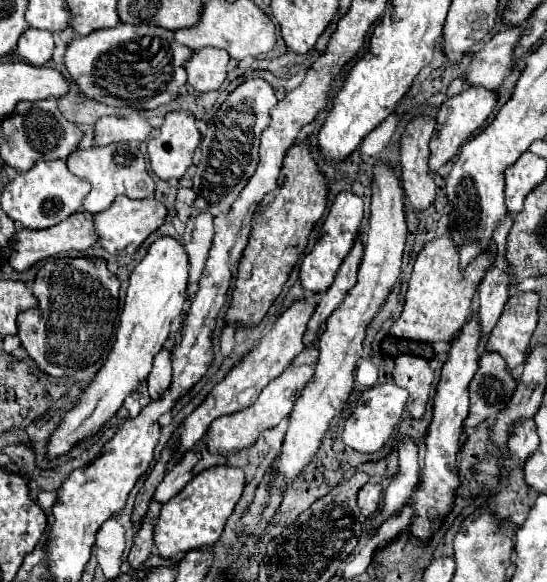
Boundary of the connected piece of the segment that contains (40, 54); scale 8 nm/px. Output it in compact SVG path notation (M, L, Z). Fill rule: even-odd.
M25 30L17 44L17 56L29 64L45 64L53 54L53 34L47 30Z

